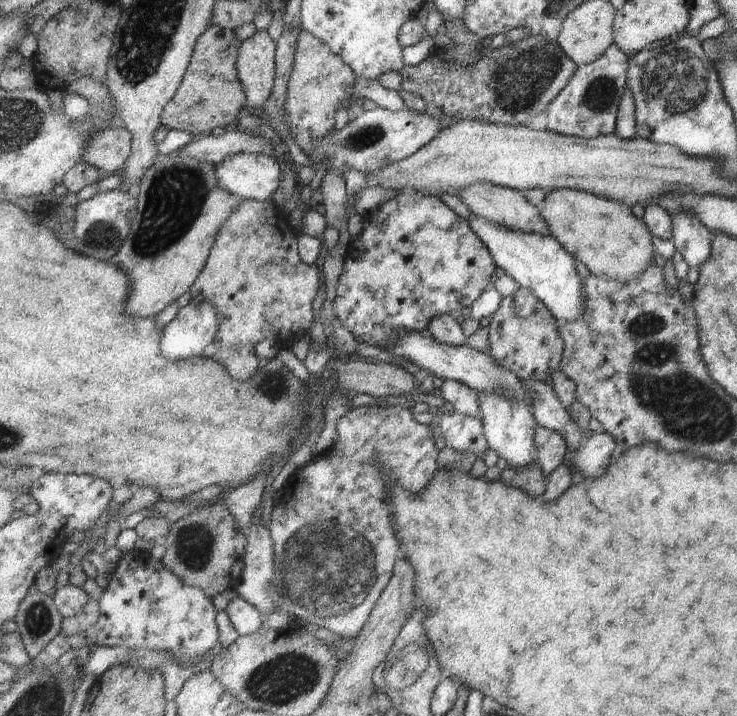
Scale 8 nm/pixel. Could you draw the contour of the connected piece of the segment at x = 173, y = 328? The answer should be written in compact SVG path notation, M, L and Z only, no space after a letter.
M191 299L184 307L180 308L176 317L164 327L162 351L172 361L204 356L211 350L219 327L217 307L210 303L209 299L204 301Z

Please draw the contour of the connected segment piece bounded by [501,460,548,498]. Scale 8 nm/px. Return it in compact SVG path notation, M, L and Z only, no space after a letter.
M537 460L531 467L507 467L502 471L501 478L507 484L529 493L533 498L540 498L547 490L548 480Z

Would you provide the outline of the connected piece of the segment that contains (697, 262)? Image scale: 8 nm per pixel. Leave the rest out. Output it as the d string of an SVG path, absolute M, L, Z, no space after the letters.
M677 211L672 216L672 240L689 266L701 267L711 256L712 232L693 214Z

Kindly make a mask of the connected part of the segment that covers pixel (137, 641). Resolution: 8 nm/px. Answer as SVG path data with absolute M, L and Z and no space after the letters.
M137 549L122 555L100 601L100 622L91 632L98 645L166 650L173 652L183 665L205 668L210 664L212 657L209 652L218 644L219 636L219 628L215 622L217 607L206 592L183 583L180 577L162 563L162 559L156 559L149 552Z

